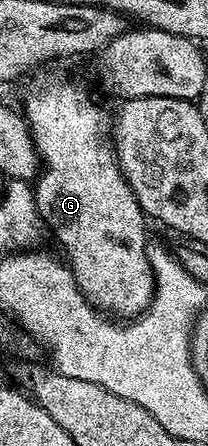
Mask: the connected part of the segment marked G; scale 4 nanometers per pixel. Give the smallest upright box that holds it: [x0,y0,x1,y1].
[23,72,155,318]

